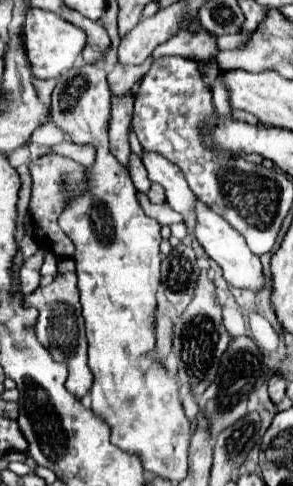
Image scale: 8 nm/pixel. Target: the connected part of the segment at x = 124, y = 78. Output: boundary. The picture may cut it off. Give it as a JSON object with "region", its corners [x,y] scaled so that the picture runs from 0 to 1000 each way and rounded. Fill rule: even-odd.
{"region":[[[505,115],[498,126],[468,136],[423,136],[399,130],[386,146],[365,154],[375,185],[403,198],[420,198],[512,144],[526,119]]]}

